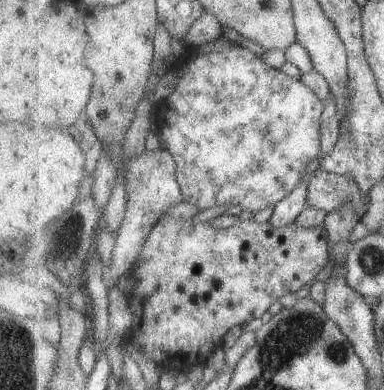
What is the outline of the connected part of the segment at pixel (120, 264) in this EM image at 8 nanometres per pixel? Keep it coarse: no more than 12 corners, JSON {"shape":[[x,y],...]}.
{"shape":[[175,158],[128,163],[126,213],[102,270],[114,292],[166,211],[184,202]]}

